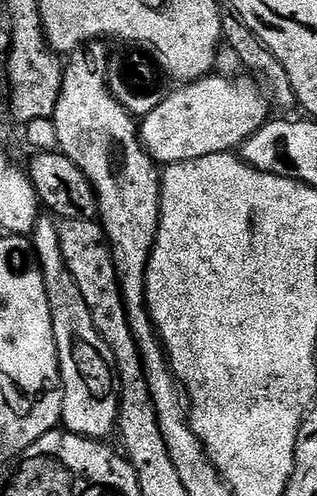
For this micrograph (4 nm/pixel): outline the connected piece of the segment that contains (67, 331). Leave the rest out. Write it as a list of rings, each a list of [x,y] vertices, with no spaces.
[[[53,258],[48,265],[43,265],[42,271],[46,298],[50,302],[54,342],[58,346],[60,359],[60,415],[63,427],[80,436],[89,436],[91,440],[107,441],[108,435],[117,431],[116,419],[120,413],[112,351],[104,345],[98,330],[94,330],[94,321],[90,318],[90,310],[86,310],[86,301],[78,290],[78,282],[74,282],[74,274],[70,274],[64,261]]]

